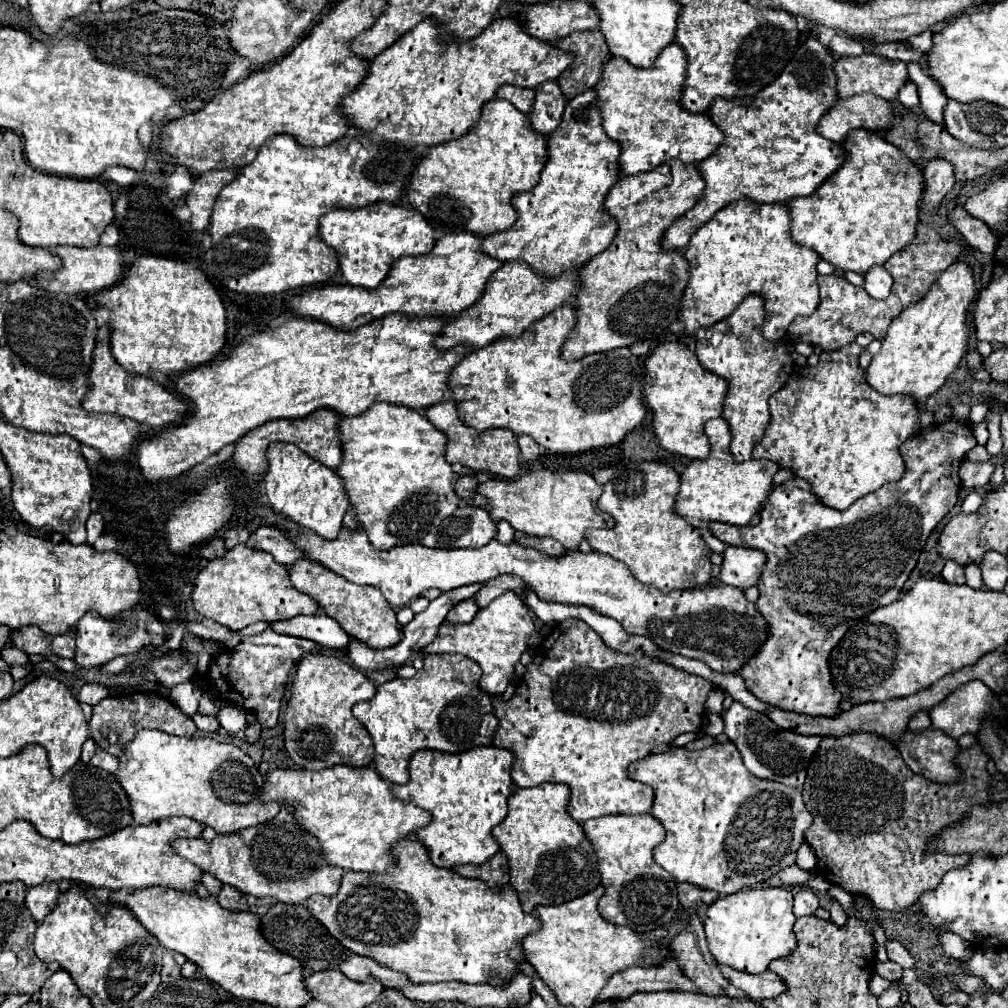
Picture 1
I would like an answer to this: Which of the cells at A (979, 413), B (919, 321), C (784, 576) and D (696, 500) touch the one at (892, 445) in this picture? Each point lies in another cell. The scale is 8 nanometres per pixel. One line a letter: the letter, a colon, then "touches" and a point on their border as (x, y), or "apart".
A: apart
B: touches (894, 394)
C: touches (852, 502)
D: touches (769, 460)

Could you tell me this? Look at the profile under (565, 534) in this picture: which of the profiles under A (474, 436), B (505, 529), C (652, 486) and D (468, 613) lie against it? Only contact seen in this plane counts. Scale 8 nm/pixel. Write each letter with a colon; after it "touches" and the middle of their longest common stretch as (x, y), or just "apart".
A: touches (505, 477)
B: touches (507, 522)
C: touches (605, 512)
D: apart

